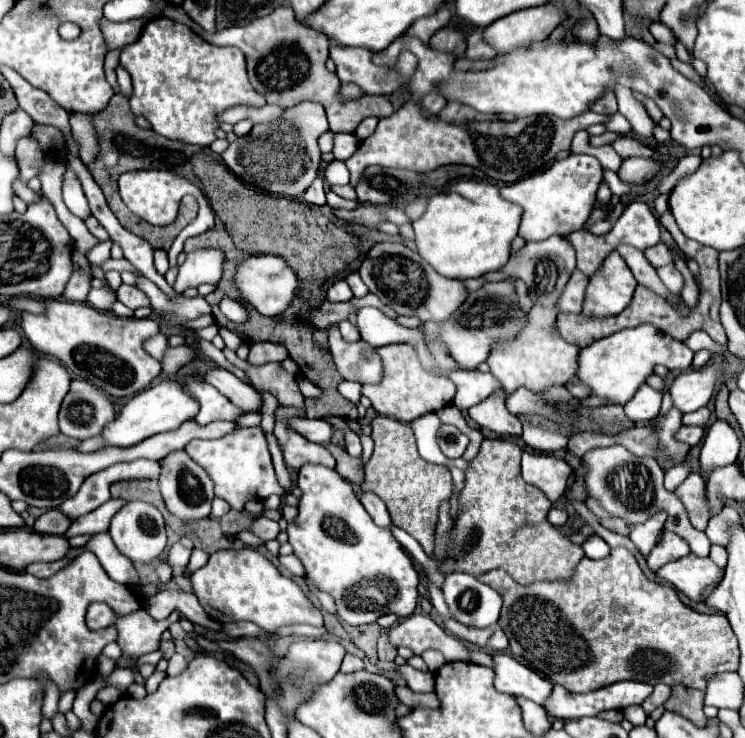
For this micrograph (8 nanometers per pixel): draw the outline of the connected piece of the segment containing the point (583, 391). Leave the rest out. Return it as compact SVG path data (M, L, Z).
M574 377L574 381L568 381L566 387L570 389L570 393L572 393L574 397L580 397L580 399L584 399L584 397L590 395L590 389L586 389L586 385L584 385L578 377Z

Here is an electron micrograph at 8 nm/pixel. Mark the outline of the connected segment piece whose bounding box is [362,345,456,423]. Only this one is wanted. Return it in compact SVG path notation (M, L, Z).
M386 345L386 347L380 347L378 353L384 363L384 379L378 385L364 385L362 395L366 395L372 401L372 407L380 415L388 415L408 423L428 411L438 411L448 403L452 403L456 393L454 383L442 375L424 371L412 345Z

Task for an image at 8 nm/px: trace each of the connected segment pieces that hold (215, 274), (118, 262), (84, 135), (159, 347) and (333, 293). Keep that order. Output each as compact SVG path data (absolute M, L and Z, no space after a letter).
M198 249L188 253L184 265L180 267L174 291L182 293L188 287L198 287L202 283L218 283L224 269L222 249Z
M108 259L108 261L104 261L102 265L98 265L104 273L106 271L110 271L110 269L116 269L116 271L132 271L132 273L138 273L138 271L134 271L134 265L130 265L126 259Z
M70 113L69 123L71 131L78 141L79 157L88 166L96 159L100 147L98 147L98 133L94 129L92 117L88 113Z
M162 333L158 337L152 337L150 341L146 341L146 351L158 361L162 361L166 347L168 347L168 341L166 341L166 337Z
M344 279L334 281L334 285L328 289L328 301L332 301L332 303L350 301L350 297L352 297L352 291L350 291L350 287L346 285Z

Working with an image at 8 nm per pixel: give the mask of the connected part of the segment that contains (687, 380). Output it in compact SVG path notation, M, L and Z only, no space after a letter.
M718 355L702 369L688 369L680 373L670 385L674 407L682 409L682 413L690 413L704 407L710 401L718 379L722 379L726 371L728 363L722 359L722 355Z

